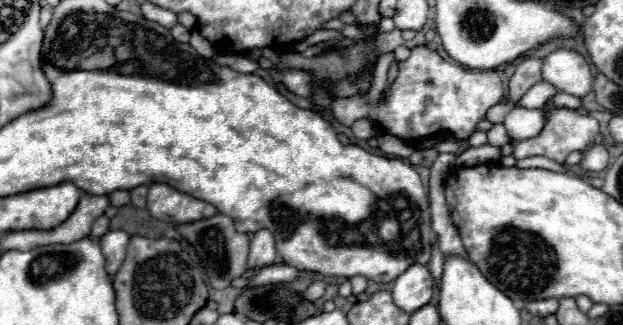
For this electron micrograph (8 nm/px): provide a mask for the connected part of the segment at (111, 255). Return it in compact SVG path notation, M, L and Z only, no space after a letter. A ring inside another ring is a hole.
M108 230L100 238L102 254L106 256L106 270L108 270L110 276L114 276L118 272L118 268L122 266L124 256L126 256L128 240L130 240L130 236L124 230Z

